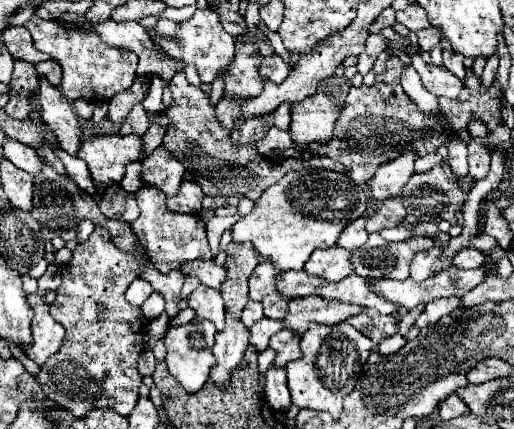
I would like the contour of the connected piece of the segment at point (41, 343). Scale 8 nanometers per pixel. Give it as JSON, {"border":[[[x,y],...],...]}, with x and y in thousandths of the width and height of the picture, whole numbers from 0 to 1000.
{"border":[[[80,678],[53,688],[53,702],[60,706],[60,720],[68,725],[68,739],[60,748],[64,800],[41,804],[41,814],[72,851],[84,851],[119,809],[126,767],[115,753],[107,753],[107,744],[95,734],[95,711],[84,702]]]}

